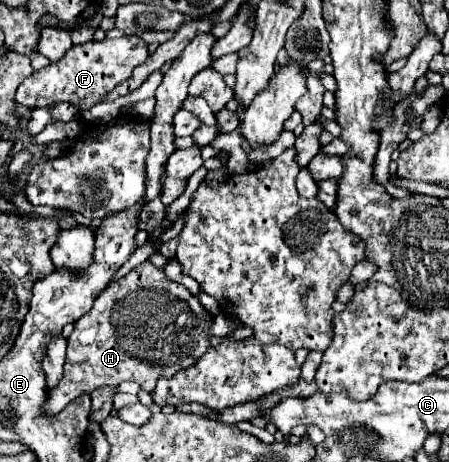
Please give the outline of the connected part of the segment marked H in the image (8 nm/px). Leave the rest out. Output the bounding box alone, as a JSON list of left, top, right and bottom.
[44,261,214,413]

